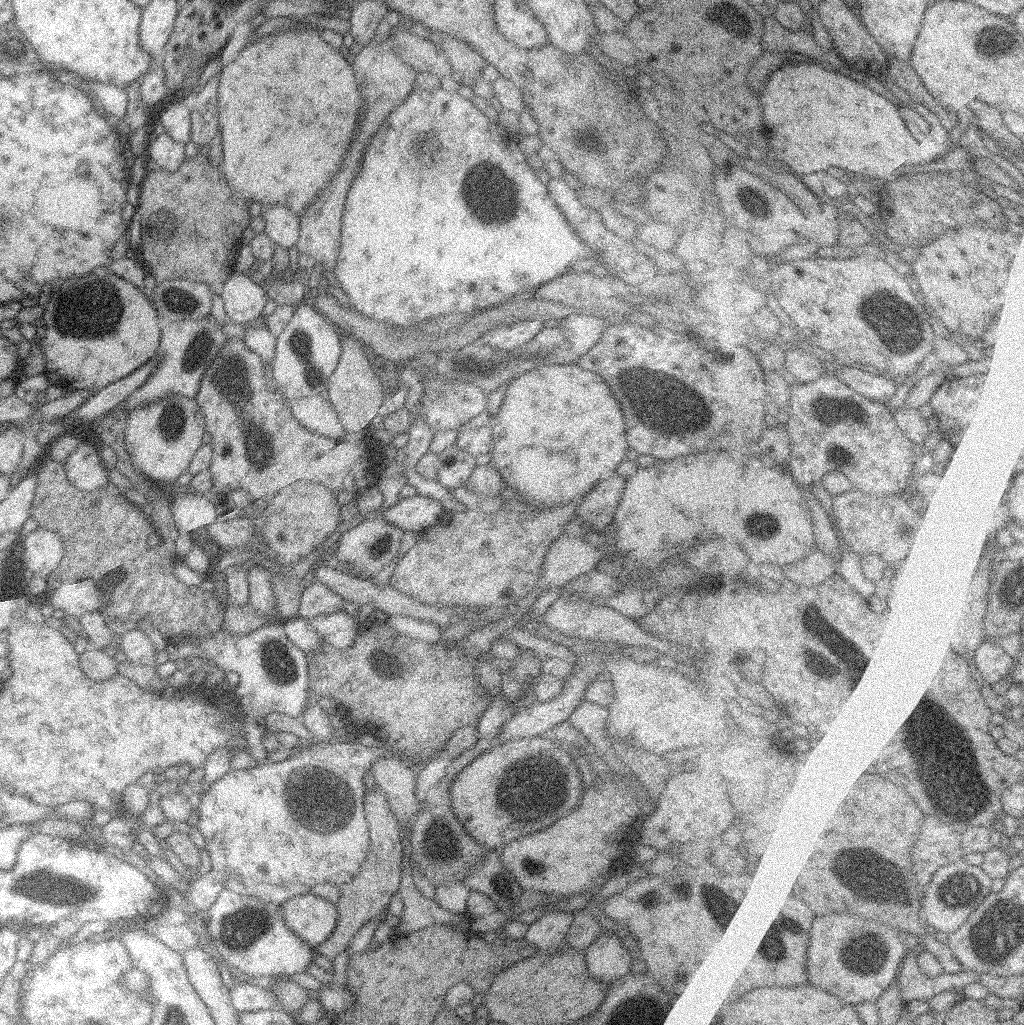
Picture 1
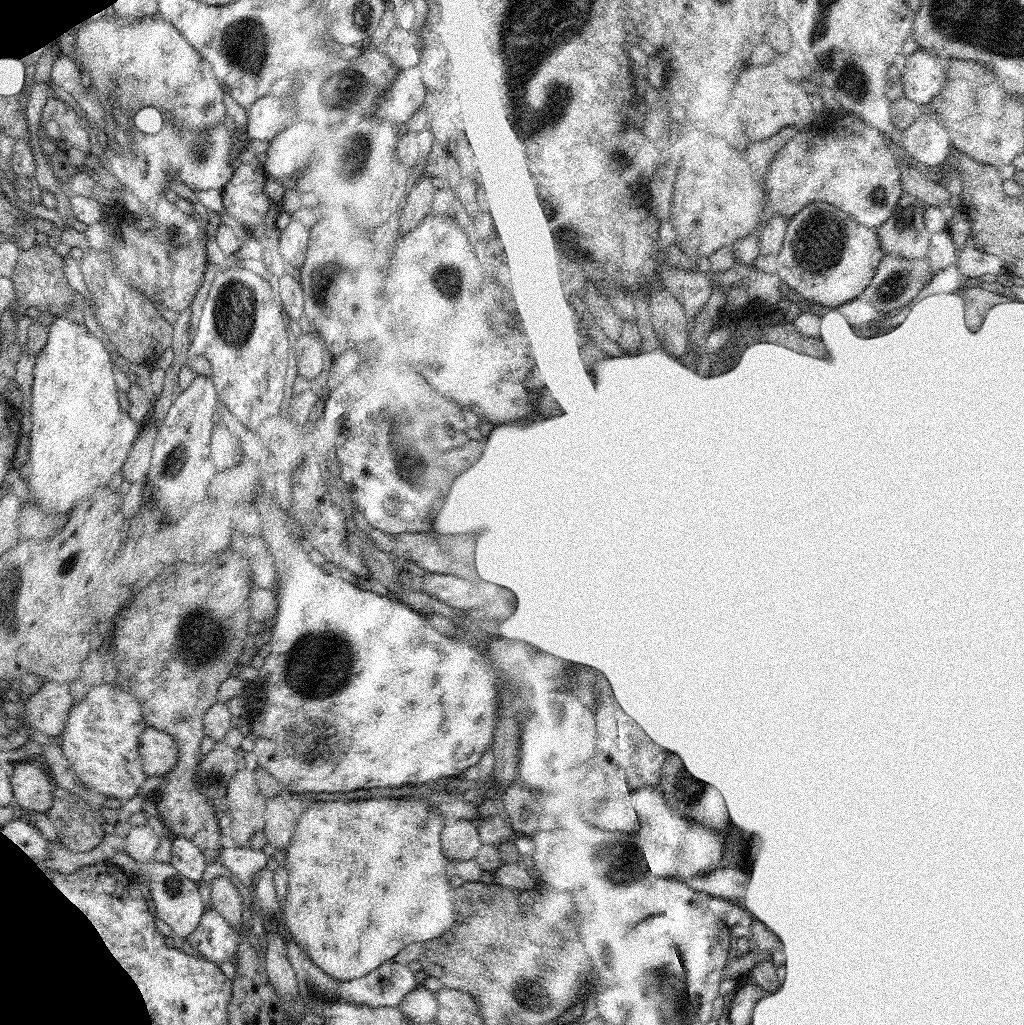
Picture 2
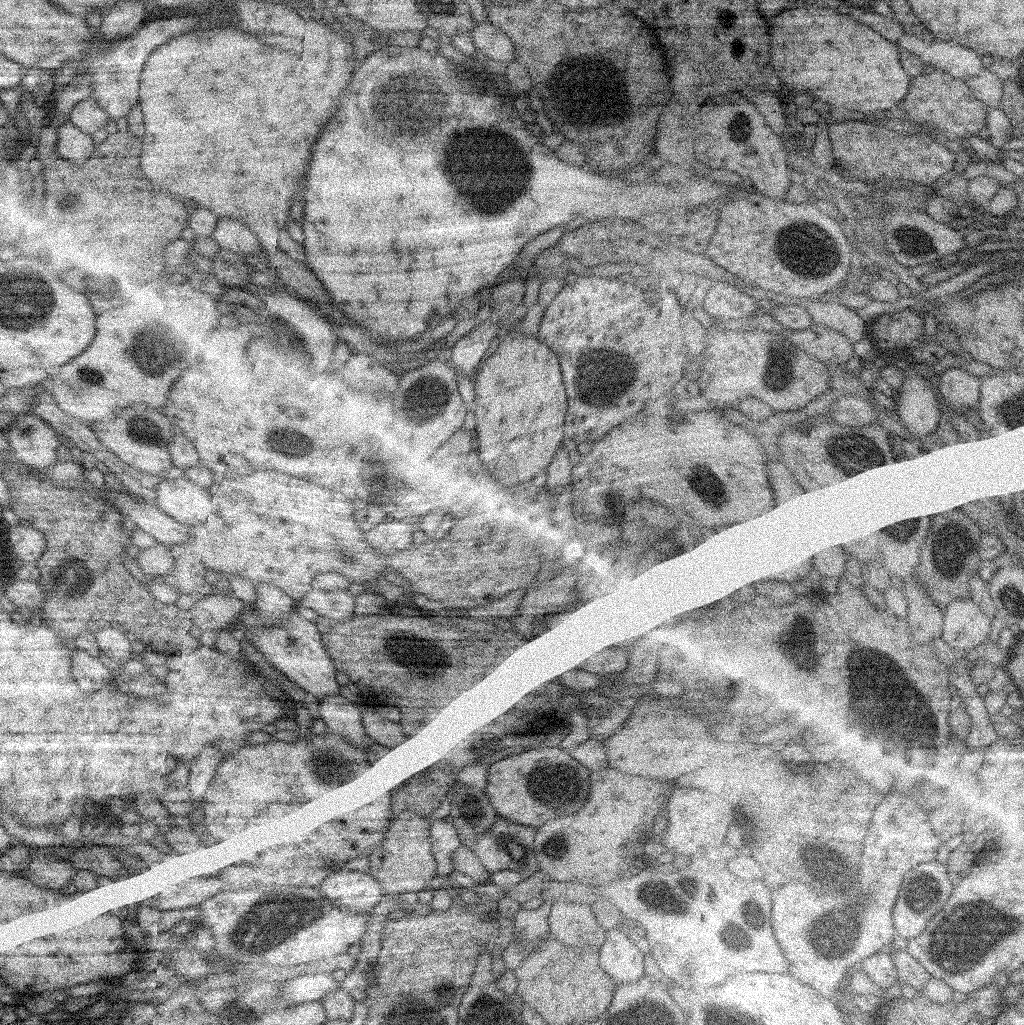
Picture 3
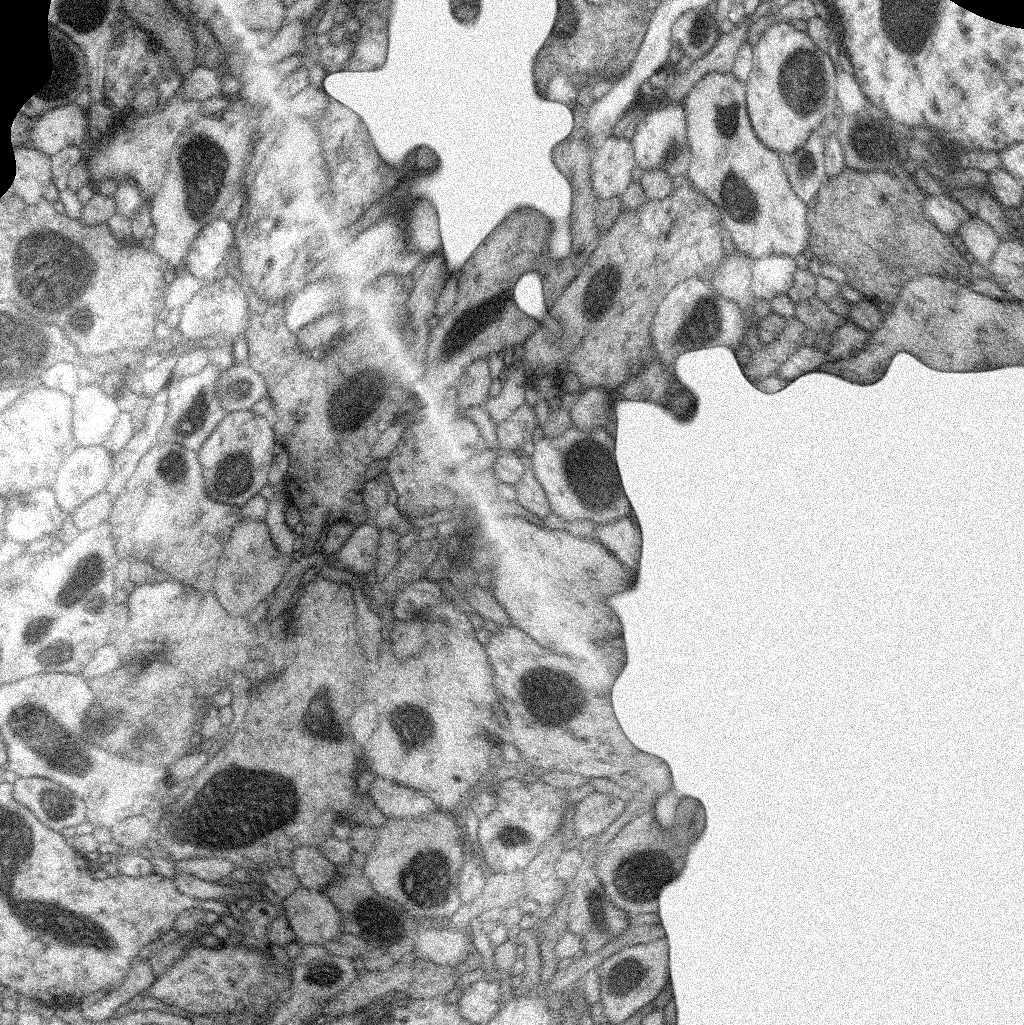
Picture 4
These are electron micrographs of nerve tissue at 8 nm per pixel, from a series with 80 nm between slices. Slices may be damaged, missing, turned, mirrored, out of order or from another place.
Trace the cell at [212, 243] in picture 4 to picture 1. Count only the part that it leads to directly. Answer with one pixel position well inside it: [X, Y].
[311, 919]

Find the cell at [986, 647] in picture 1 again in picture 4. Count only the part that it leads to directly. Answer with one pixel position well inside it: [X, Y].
[311, 919]

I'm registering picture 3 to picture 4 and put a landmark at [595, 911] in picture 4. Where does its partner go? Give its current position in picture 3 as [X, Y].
[851, 281]

